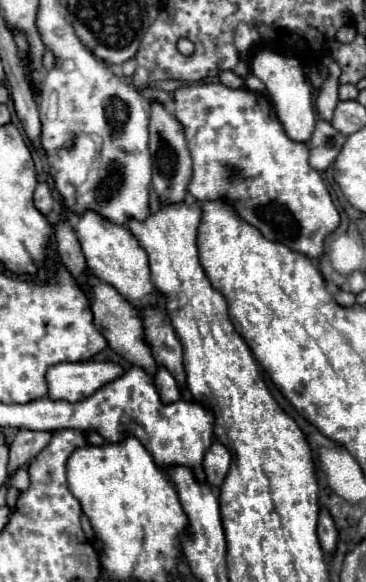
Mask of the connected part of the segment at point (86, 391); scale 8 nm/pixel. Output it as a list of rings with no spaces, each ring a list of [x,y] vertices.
[[[88,360],[82,364],[56,364],[48,370],[48,396],[52,400],[80,402],[92,396],[104,384],[120,378],[124,368],[116,362]]]

